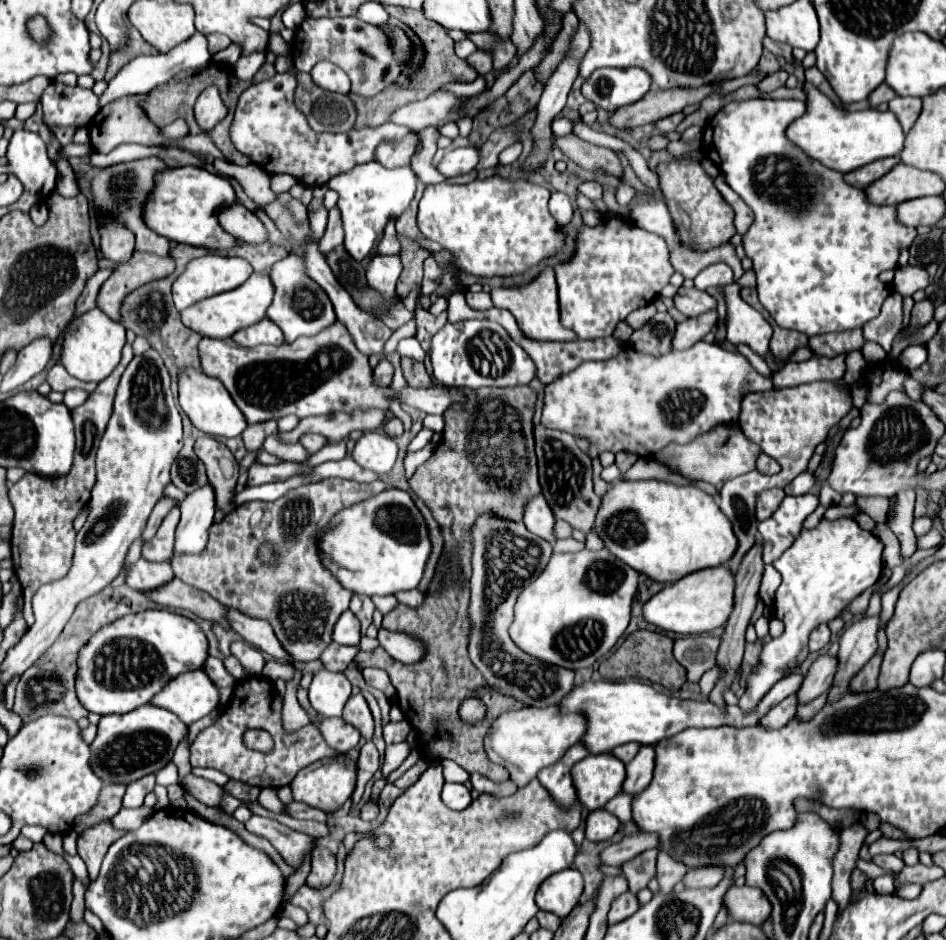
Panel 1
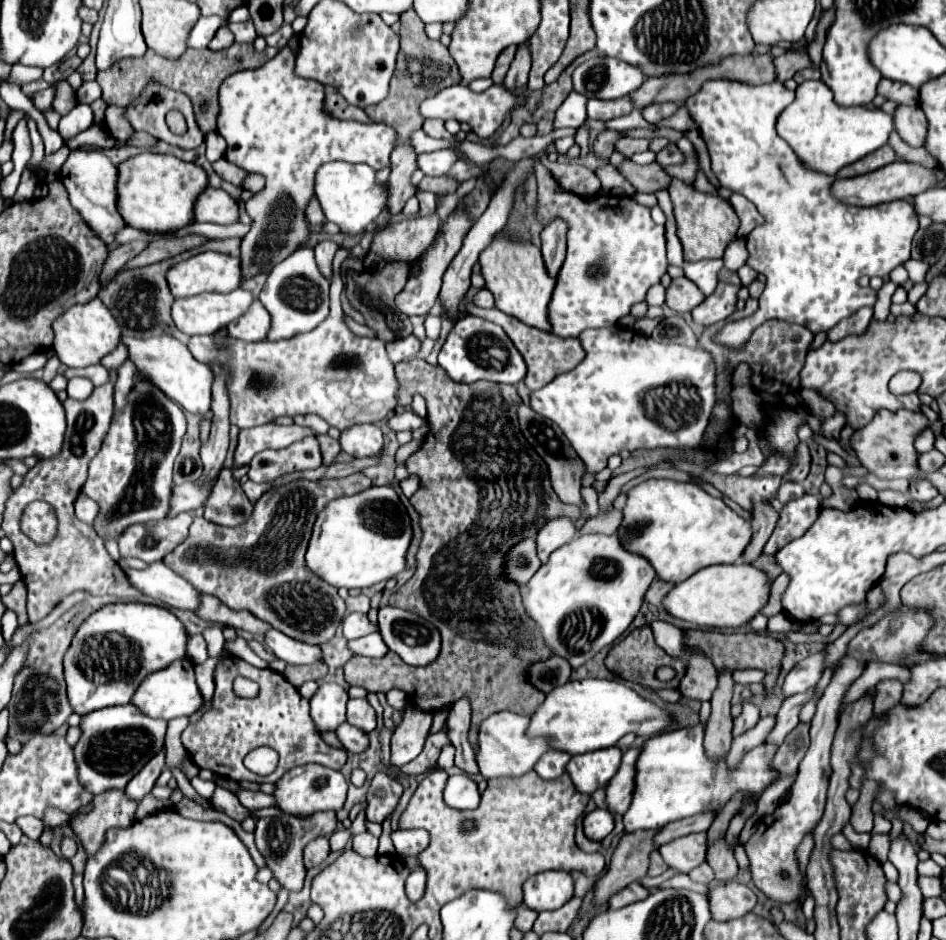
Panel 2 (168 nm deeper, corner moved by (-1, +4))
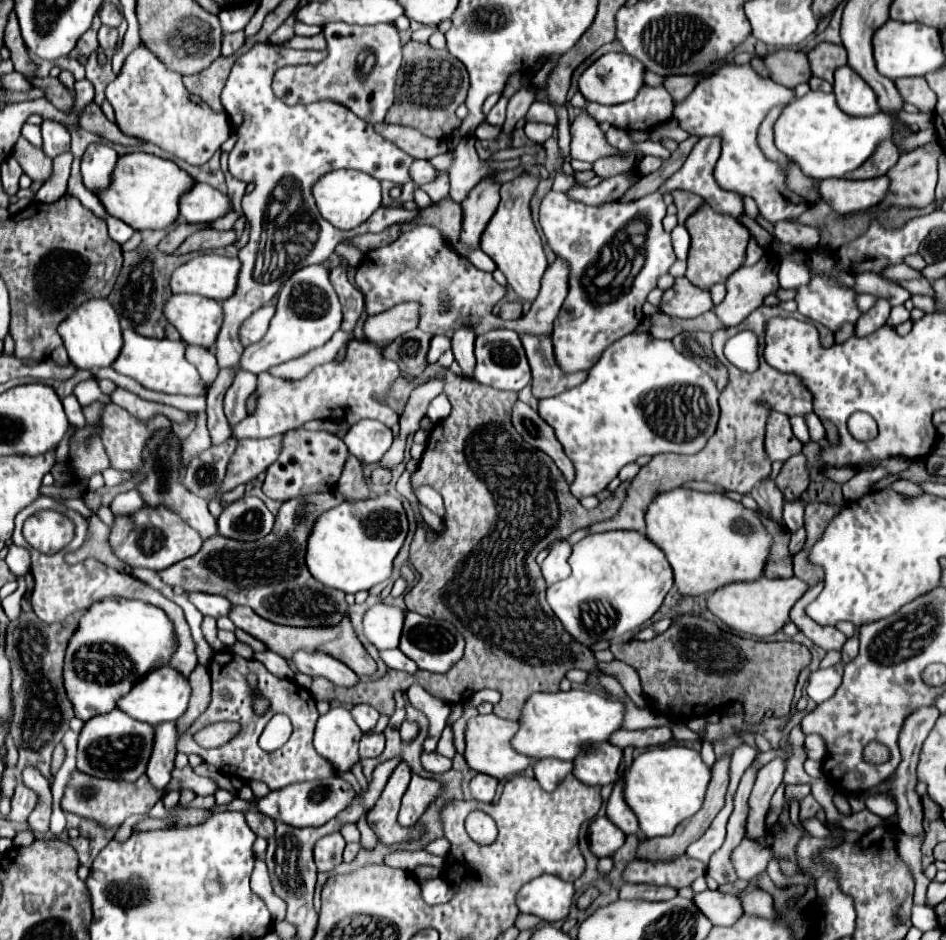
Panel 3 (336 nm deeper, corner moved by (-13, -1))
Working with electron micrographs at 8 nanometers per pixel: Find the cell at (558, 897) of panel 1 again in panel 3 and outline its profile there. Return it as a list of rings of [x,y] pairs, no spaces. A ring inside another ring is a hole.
[[[541,875],[539,879],[523,885],[517,901],[521,913],[533,913],[543,921],[553,923],[567,919],[575,903],[575,887],[559,877]]]

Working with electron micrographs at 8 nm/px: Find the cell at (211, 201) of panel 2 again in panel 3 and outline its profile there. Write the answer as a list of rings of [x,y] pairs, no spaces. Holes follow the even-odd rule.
[[[197,183],[191,193],[185,193],[179,209],[181,219],[187,223],[209,223],[235,211],[231,197],[207,183]]]

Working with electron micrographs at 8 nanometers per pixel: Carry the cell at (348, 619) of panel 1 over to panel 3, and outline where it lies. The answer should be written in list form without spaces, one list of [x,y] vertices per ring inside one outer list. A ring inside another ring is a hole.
[[[379,603],[371,607],[363,617],[365,637],[377,649],[395,649],[399,645],[399,633],[403,629],[403,609]]]

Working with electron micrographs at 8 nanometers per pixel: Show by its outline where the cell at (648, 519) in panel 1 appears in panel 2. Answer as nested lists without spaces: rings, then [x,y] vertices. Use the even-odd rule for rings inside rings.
[[[651,478],[629,490],[629,498],[623,508],[623,524],[619,528],[619,540],[629,552],[645,556],[661,580],[679,584],[705,566],[737,564],[751,540],[751,524],[735,514],[723,500],[709,496],[695,484]]]

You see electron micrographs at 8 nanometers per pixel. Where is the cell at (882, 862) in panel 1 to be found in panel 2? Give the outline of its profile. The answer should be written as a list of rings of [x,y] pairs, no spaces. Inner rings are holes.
[[[871,834],[869,852],[871,852],[879,862],[885,862],[885,860],[887,860],[887,852],[889,852],[889,844],[891,844],[889,834]]]

